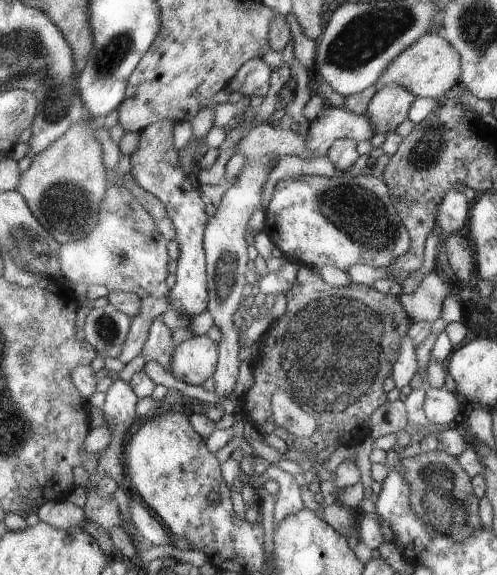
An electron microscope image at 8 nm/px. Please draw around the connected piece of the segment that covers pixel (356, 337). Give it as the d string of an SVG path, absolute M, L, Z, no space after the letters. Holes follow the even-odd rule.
M300 264L297 266L296 278L295 283L285 292L285 313L277 318L277 322L272 321L260 338L261 348L251 361L254 384L240 400L240 413L246 421L253 423L257 435L274 434L286 442L288 449L294 448L304 455L313 453L314 460L310 459L310 464L306 464L303 472L310 472L310 476L319 481L318 472L324 474L324 462L339 445L355 447L366 438L366 434L370 434L370 424L362 422L368 422L370 414L386 402L382 382L386 376L392 374L392 364L398 356L402 336L409 331L410 320L400 306L398 297L385 295L366 285L333 287L324 281L318 268ZM278 389L290 393L296 403L302 406L302 410L312 414L319 422L320 425L312 436L298 438L272 422L270 399Z

